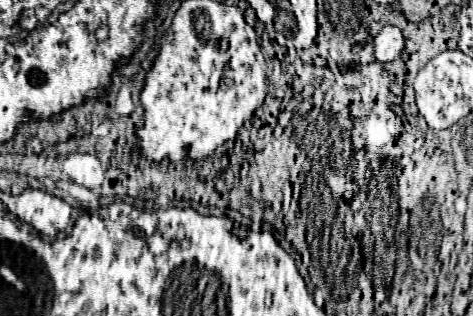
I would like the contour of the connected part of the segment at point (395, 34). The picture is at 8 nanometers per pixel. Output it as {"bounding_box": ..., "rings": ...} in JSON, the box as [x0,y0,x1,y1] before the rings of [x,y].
{"bounding_box":[375,25,405,63],"rings":[[[385,25],[375,37],[375,59],[381,63],[393,61],[401,55],[403,47],[405,47],[405,39],[401,29],[395,25]]]}

